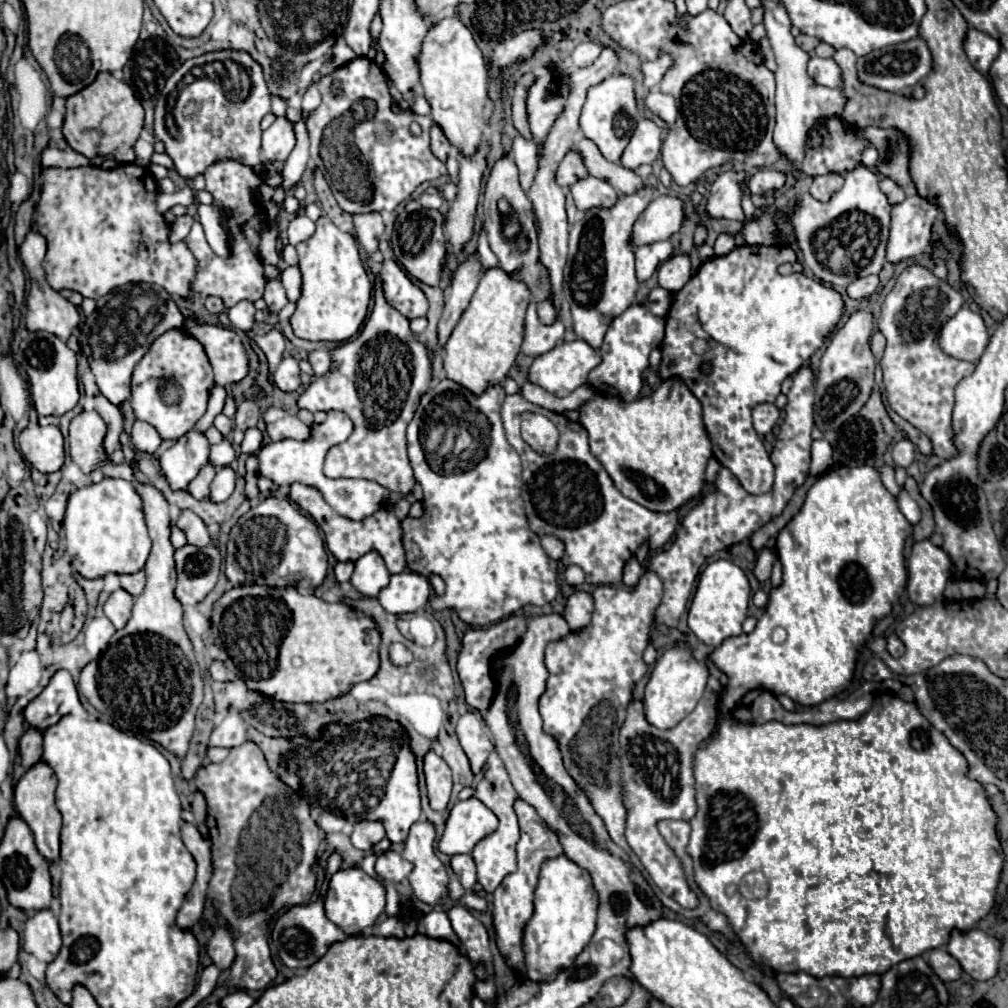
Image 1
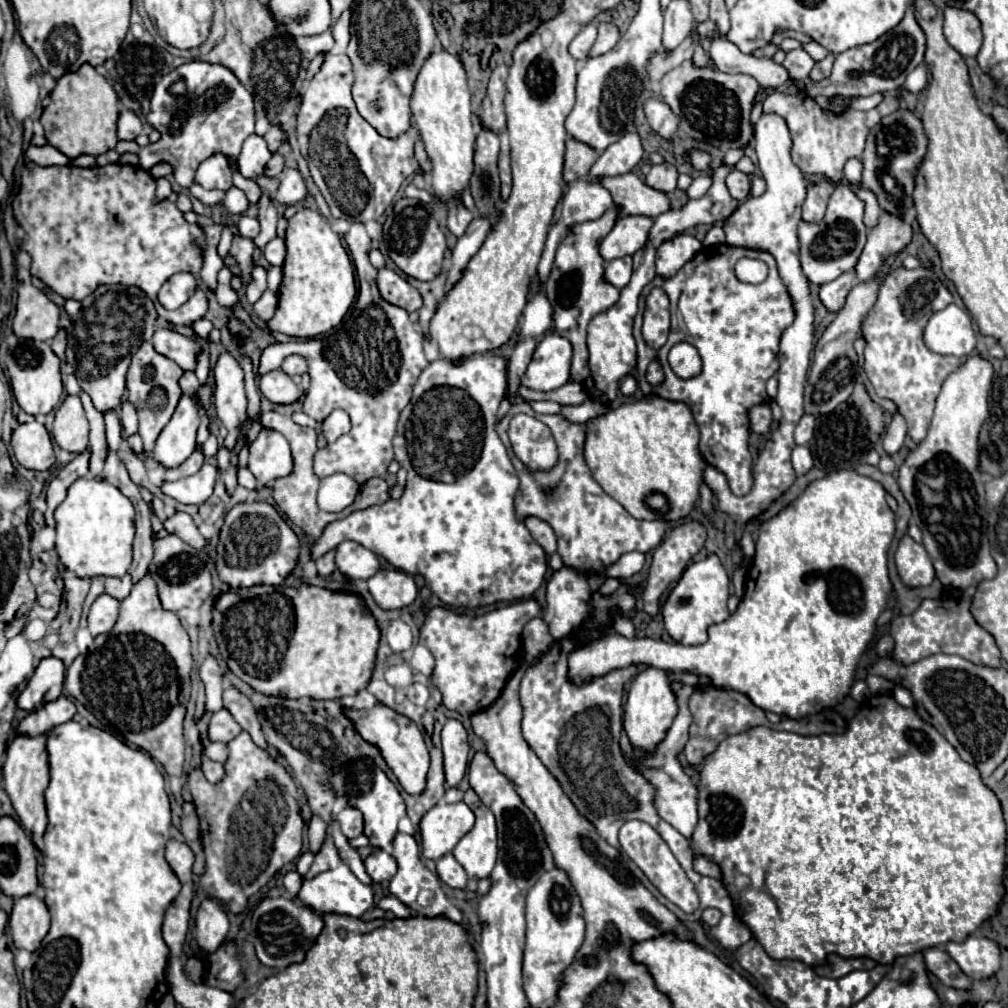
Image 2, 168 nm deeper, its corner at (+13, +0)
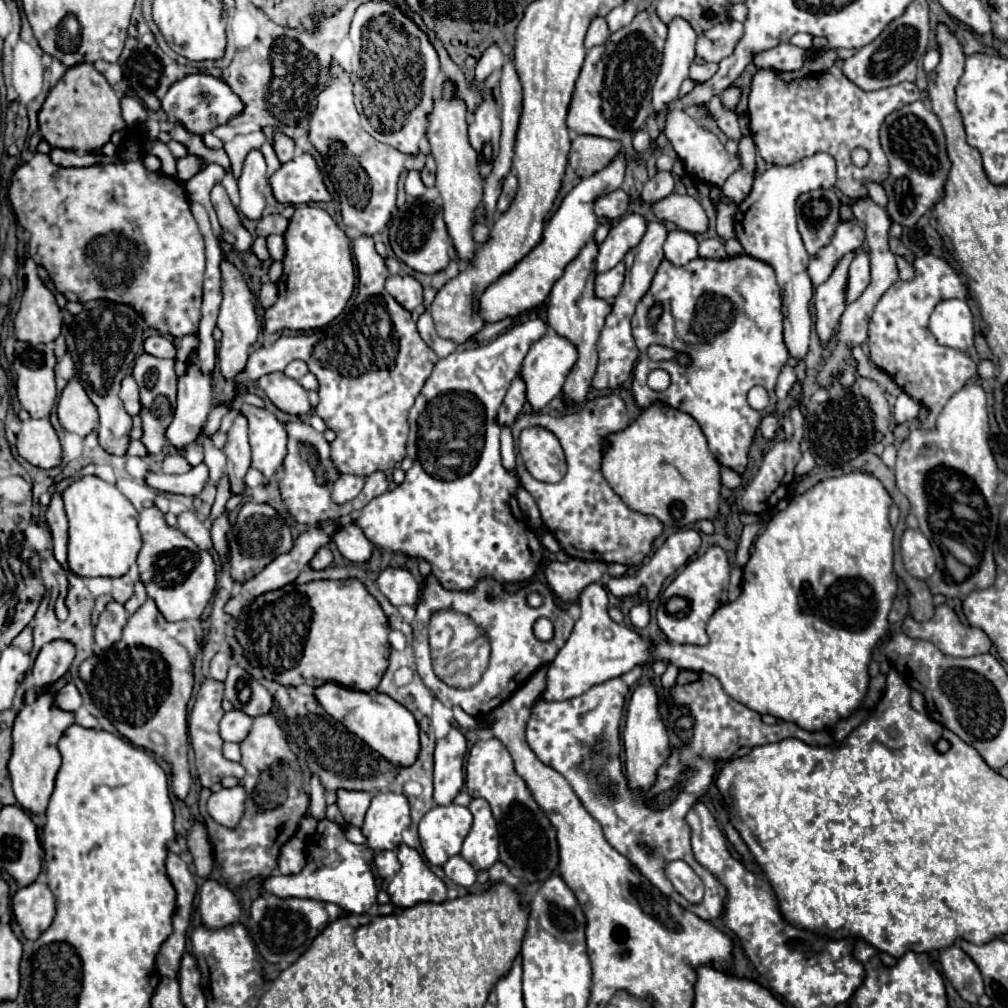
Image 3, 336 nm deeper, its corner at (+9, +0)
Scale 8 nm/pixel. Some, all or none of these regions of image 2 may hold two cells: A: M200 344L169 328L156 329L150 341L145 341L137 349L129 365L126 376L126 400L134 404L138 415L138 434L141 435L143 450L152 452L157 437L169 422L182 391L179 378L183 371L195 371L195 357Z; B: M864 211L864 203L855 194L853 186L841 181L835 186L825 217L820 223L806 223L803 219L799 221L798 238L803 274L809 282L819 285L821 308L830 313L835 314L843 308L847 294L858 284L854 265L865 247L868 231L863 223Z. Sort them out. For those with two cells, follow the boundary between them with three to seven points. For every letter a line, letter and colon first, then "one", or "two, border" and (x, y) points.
A: two, border (150, 341), (149, 343), (157, 351), (169, 357), (184, 370)
B: two, border (853, 271), (844, 271), (831, 281), (822, 283), (819, 286)

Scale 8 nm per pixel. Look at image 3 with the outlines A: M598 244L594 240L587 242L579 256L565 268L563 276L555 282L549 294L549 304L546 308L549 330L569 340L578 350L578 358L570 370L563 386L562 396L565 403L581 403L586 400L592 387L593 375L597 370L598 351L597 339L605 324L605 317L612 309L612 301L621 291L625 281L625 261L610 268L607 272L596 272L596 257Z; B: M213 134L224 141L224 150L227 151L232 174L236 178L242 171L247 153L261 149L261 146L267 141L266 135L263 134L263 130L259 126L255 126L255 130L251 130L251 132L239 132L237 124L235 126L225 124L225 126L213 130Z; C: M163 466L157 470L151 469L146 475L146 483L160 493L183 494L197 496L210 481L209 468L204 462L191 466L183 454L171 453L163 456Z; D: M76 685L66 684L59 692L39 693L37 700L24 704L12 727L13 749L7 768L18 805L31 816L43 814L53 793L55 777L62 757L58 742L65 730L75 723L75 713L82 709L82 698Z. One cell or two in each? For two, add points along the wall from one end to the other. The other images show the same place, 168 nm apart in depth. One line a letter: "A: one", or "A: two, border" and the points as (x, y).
A: two, border (598, 273), (594, 280), (593, 290), (599, 297), (610, 302)
B: one
C: two, border (194, 467), (185, 473), (177, 474), (165, 473), (159, 469)
D: two, border (53, 694), (53, 703), (58, 708), (74, 713)

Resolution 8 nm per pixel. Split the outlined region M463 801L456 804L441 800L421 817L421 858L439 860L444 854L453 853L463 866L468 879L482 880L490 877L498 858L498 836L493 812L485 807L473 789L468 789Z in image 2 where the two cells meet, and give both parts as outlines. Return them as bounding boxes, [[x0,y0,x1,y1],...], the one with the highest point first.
[[453,789,498,879],[421,800,475,861]]

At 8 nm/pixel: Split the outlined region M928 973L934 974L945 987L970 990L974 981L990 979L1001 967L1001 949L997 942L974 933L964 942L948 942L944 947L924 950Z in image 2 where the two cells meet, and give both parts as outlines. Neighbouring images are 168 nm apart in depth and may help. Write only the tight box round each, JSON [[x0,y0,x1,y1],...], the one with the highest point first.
[[944,933,1000,982],[924,947,972,990]]

